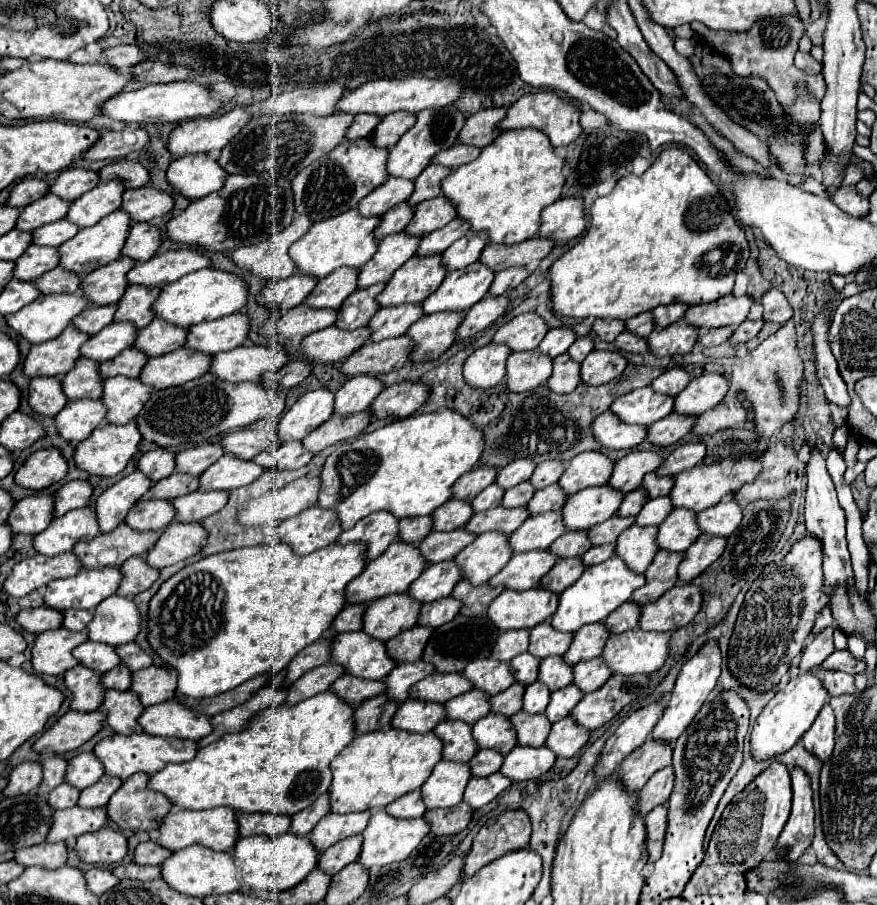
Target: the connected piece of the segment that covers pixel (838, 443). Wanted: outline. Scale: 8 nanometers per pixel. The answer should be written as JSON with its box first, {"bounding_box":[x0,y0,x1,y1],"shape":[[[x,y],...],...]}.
{"bounding_box":[833,427,849,454],"shape":[[[837,427],[833,434],[833,443],[843,454],[846,448],[847,437],[849,435],[848,427]]]}

